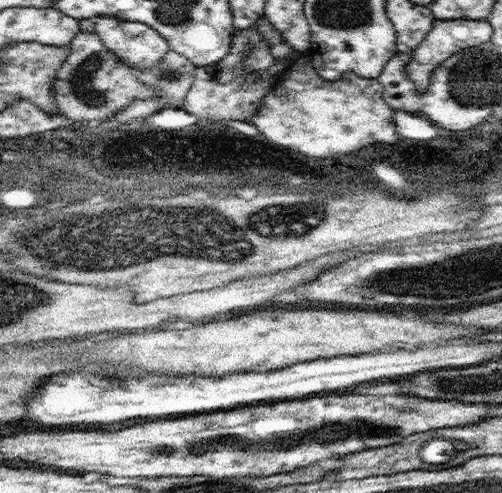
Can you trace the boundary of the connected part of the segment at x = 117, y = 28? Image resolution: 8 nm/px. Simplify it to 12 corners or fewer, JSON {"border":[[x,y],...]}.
{"border":[[96,16],[103,44],[131,68],[163,60],[169,43],[149,25]]}

